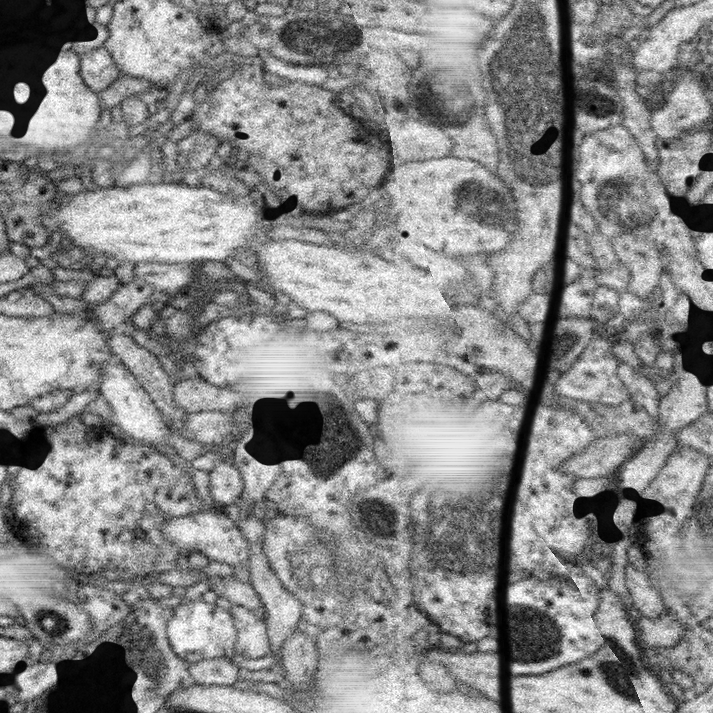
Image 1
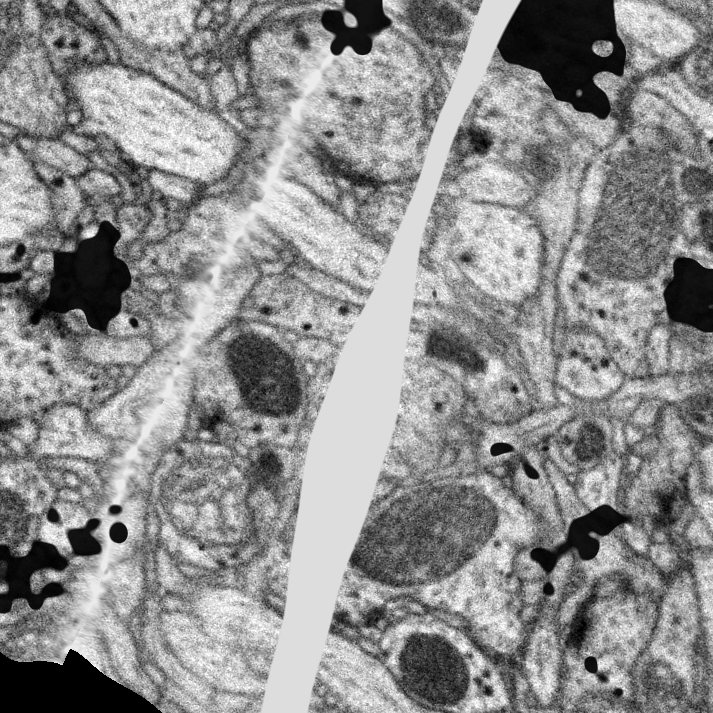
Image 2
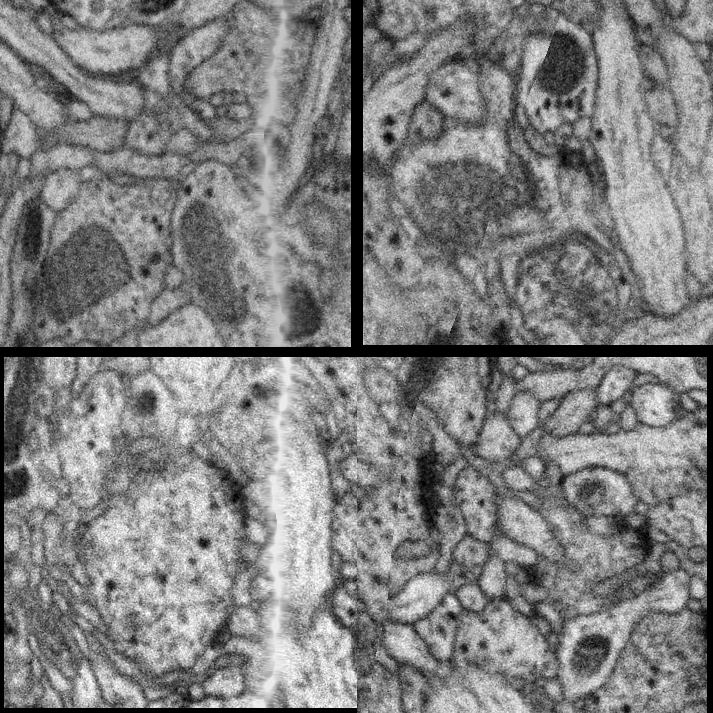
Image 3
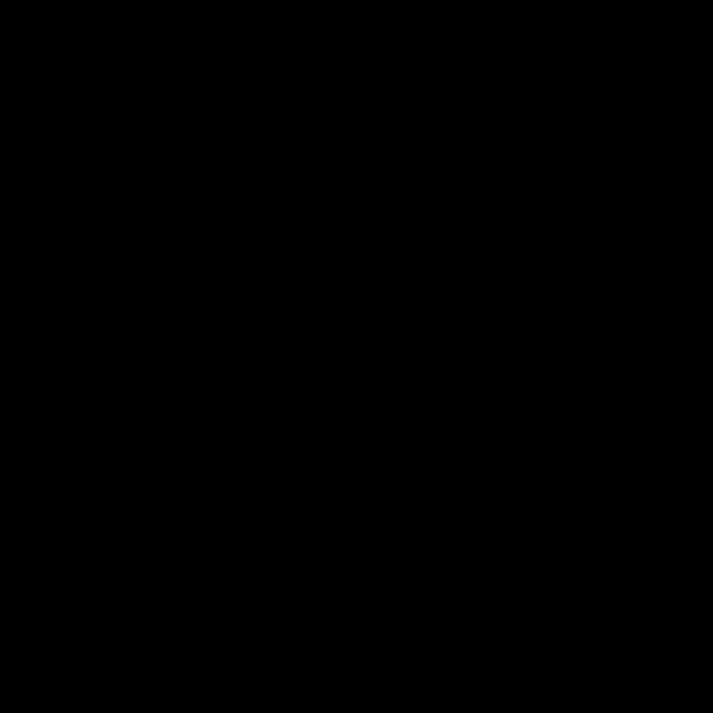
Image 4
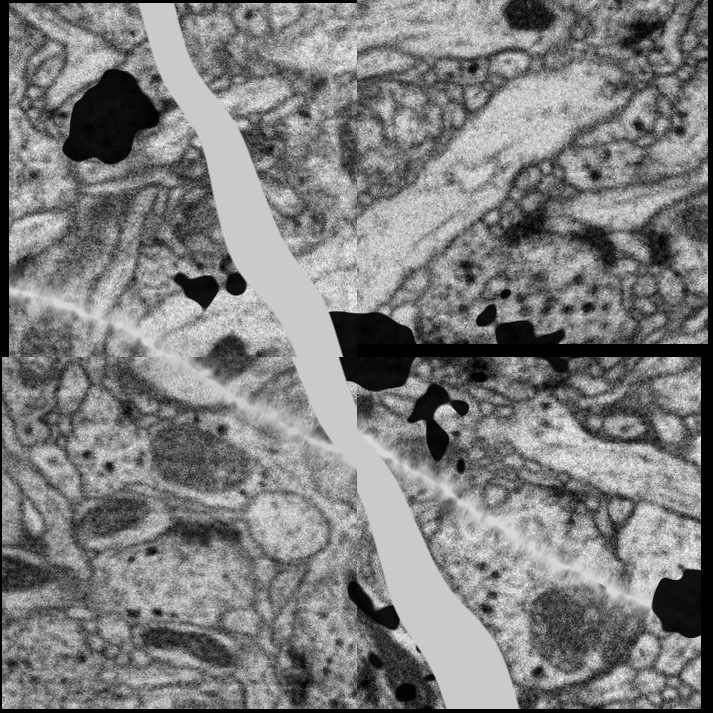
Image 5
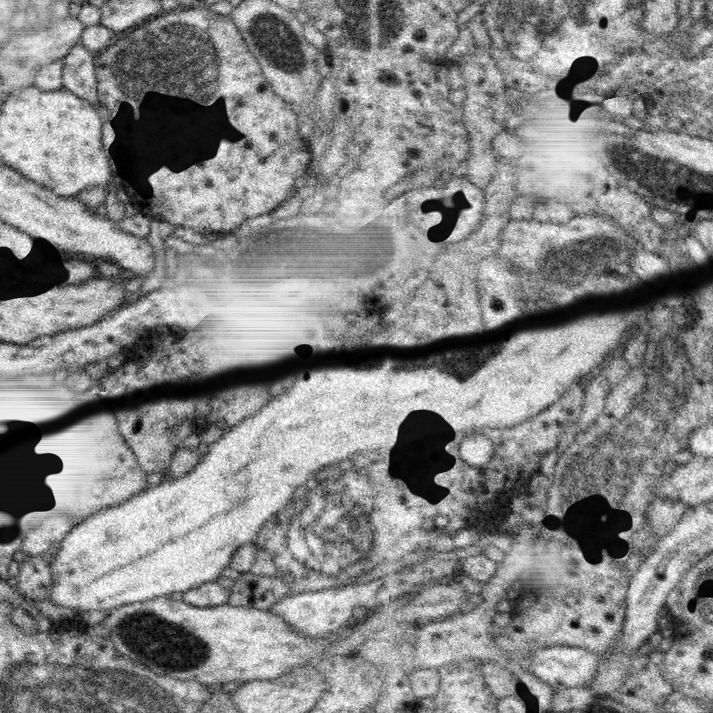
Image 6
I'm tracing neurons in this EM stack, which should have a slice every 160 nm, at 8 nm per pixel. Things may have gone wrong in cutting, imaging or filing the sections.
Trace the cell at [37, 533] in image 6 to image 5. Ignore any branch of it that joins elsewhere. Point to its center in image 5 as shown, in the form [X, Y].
[636, 119]

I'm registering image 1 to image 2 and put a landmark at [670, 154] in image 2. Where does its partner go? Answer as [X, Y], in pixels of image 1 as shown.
[540, 47]

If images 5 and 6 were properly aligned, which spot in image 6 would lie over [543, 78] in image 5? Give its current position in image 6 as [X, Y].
[169, 575]

